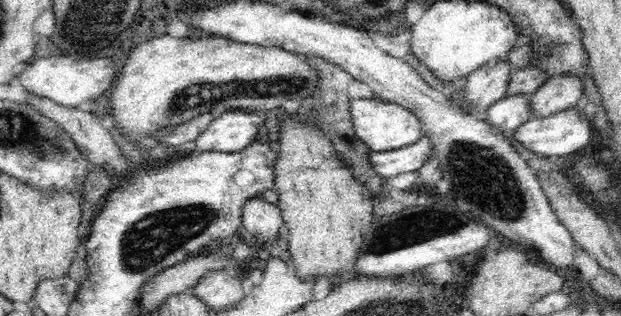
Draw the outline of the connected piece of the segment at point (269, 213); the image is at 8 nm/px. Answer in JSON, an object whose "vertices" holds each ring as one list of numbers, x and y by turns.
{"vertices":[[262,193,253,194,247,199,242,208,241,224,256,239,270,242,284,226,282,212,278,206,268,202]]}

